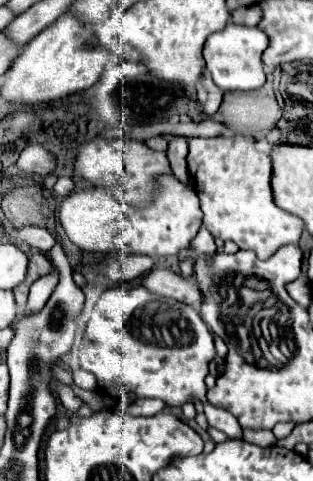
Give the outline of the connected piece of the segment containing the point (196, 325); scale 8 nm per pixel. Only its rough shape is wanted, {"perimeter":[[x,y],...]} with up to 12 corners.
{"perimeter":[[144,286],[101,294],[80,366],[112,398],[200,398],[216,356],[198,310]]}

